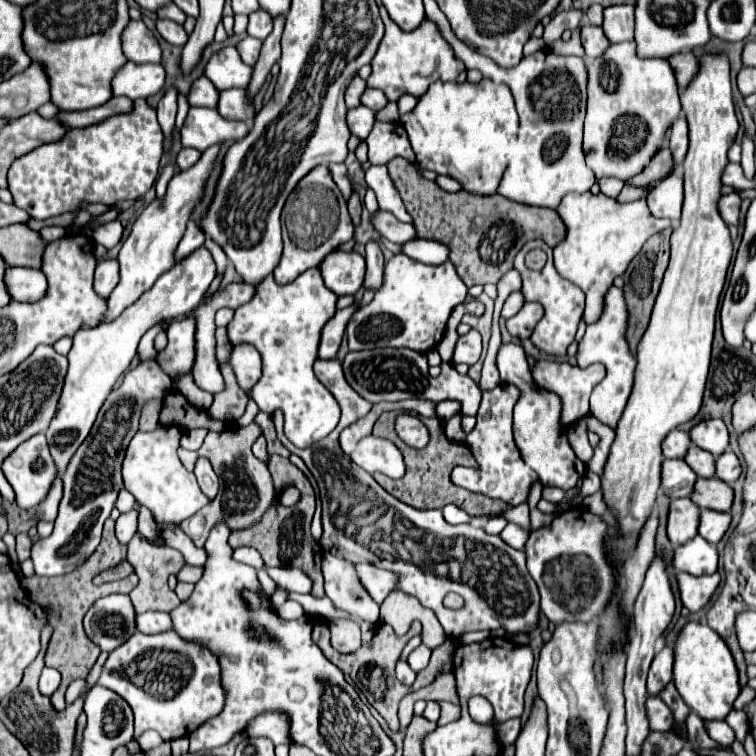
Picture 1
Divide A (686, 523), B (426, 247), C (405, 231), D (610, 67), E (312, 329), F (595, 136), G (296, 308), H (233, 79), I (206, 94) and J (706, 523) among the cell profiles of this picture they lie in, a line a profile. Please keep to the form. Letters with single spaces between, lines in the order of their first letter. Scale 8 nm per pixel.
A
B
C
D F
E G
H
I
J

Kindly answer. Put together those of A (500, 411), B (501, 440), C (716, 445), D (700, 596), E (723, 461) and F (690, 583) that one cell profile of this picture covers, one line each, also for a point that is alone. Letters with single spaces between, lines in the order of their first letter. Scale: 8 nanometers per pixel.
A B
C
D F
E

